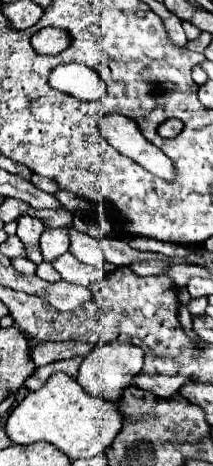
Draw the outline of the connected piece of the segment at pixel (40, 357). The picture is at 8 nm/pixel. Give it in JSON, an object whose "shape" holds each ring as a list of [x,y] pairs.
{"shape":[[[40,342],[38,346],[34,346],[30,350],[30,356],[34,360],[36,366],[44,366],[50,364],[54,360],[66,360],[66,358],[74,358],[74,356],[86,356],[90,354],[92,346],[86,342]]]}

